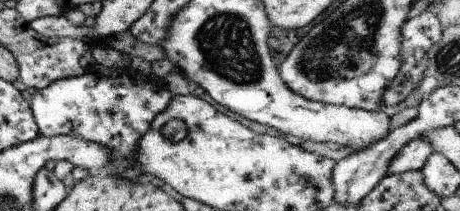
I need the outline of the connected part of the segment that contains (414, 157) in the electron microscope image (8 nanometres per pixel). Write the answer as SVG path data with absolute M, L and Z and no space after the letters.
M419 137L411 140L411 142L405 144L405 146L395 154L395 158L391 158L389 175L420 171L433 151L427 138Z

